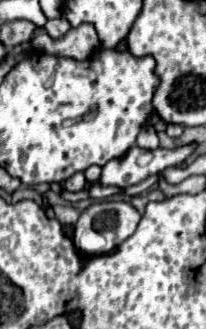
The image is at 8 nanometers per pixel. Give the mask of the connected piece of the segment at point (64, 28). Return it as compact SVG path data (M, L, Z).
M63 16L61 18L53 18L53 20L47 20L47 24L43 26L43 30L53 38L53 40L59 40L63 38L67 32L69 32L69 20L65 20Z

